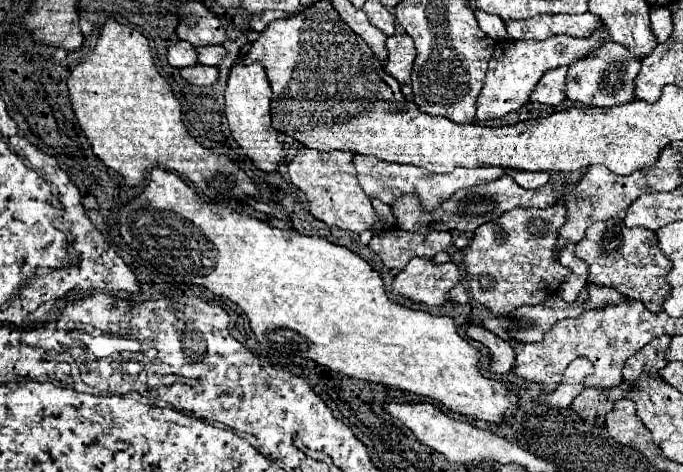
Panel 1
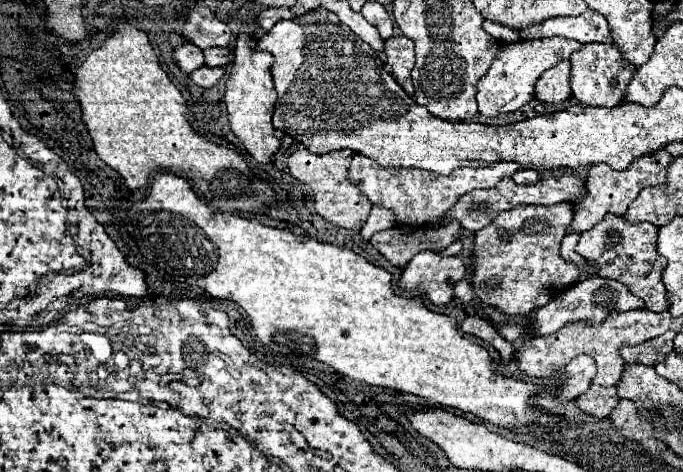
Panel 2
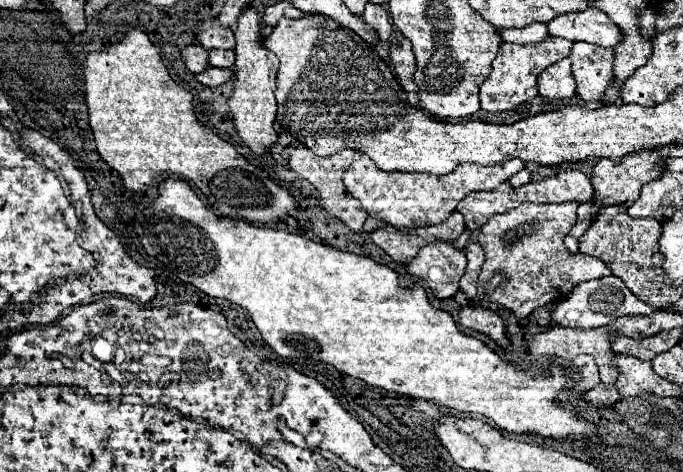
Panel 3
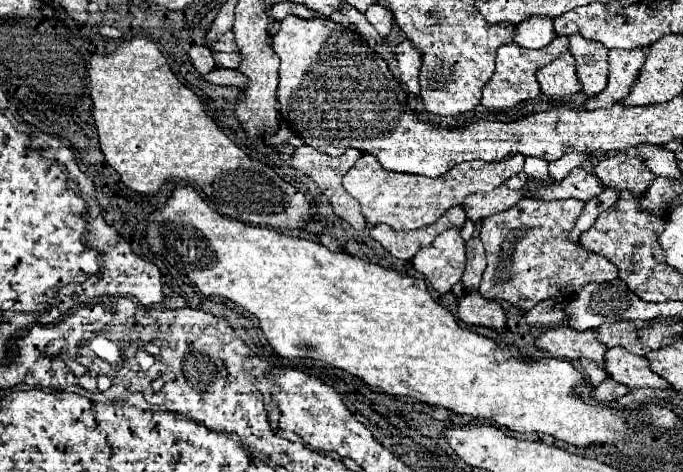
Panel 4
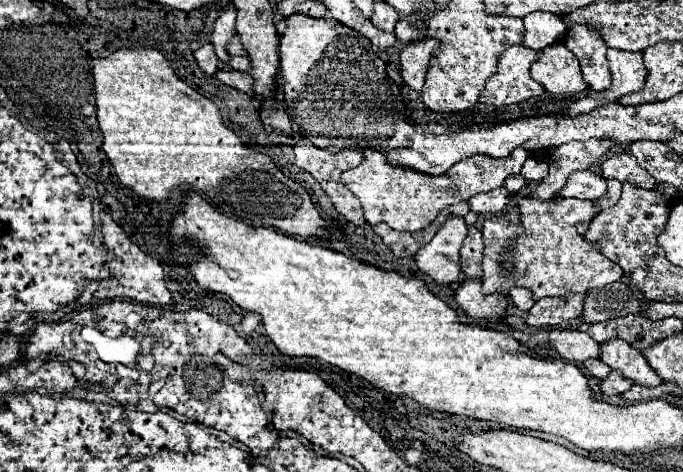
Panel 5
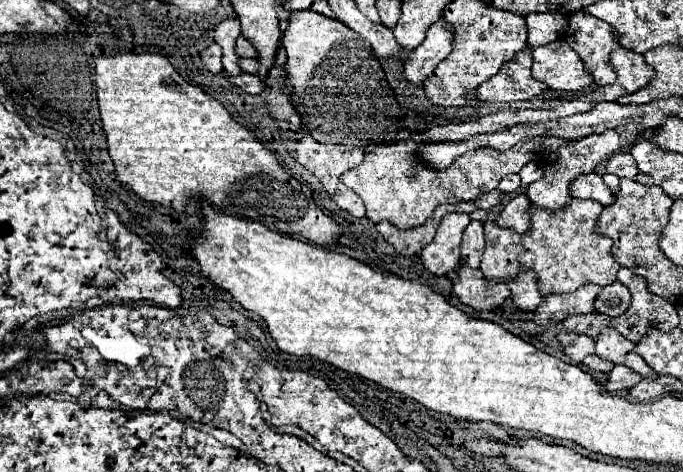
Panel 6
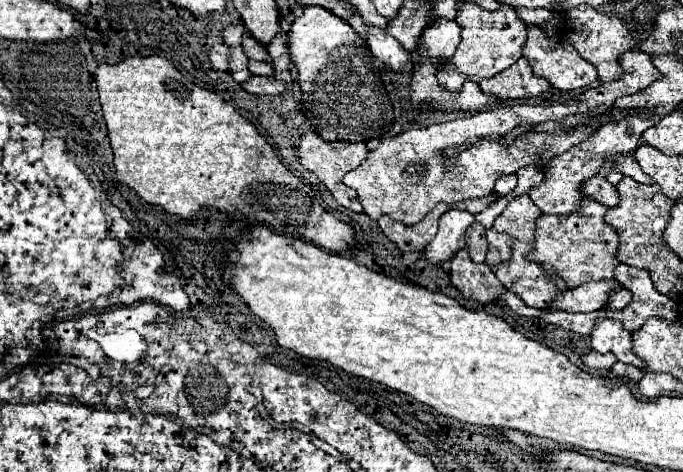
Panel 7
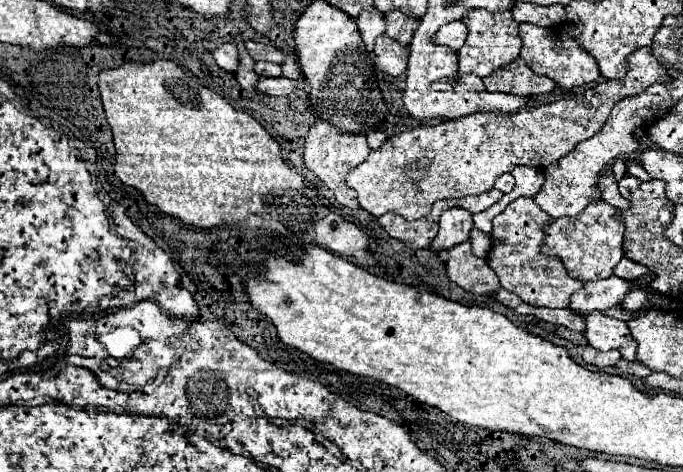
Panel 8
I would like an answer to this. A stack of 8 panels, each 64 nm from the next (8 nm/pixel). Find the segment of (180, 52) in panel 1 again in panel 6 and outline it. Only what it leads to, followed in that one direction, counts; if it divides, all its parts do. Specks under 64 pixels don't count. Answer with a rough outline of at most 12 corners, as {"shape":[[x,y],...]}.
{"shape":[[218,44],[200,52],[204,66],[214,74],[224,72]]}

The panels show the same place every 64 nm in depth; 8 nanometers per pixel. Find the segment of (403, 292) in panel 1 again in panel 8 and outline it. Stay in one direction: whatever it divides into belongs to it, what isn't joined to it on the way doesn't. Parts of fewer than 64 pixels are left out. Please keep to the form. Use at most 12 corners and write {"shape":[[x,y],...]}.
{"shape":[[450,208],[440,216],[440,232],[430,250],[466,242],[474,228],[468,210]]}

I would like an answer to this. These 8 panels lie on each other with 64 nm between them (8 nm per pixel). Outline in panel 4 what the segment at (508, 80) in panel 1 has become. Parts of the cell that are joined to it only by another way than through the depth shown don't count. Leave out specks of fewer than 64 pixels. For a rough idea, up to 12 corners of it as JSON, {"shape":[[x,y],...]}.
{"shape":[[556,36],[540,50],[500,46],[482,106],[504,110],[536,98],[536,70],[568,50]]}

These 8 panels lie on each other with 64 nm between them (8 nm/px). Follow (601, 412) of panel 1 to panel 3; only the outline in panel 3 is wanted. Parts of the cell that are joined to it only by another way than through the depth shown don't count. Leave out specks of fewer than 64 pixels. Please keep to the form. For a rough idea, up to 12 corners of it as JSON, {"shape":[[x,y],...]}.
{"shape":[[598,384],[584,394],[594,410],[612,406],[620,400],[614,386]]}

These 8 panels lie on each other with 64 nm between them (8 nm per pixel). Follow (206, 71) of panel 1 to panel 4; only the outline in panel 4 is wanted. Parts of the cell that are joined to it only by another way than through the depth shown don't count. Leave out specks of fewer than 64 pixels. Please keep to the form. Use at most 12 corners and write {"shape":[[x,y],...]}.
{"shape":[[214,68],[202,78],[210,84],[244,88],[238,70]]}

